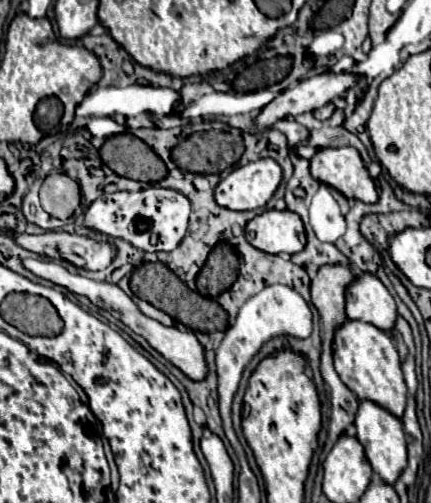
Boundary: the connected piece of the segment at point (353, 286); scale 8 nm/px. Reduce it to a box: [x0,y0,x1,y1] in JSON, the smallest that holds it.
[345,273,397,331]

